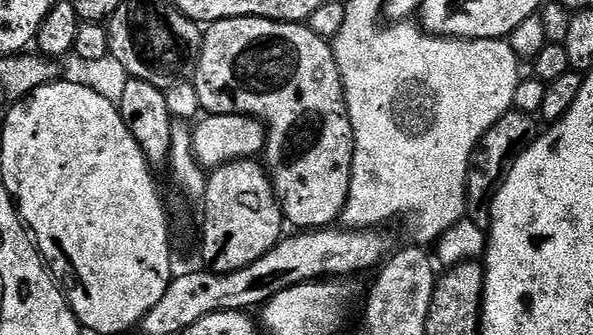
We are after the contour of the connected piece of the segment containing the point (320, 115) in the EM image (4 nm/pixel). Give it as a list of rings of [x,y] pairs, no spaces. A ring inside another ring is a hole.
[[[244,16],[243,18],[227,18],[226,20],[217,20],[214,24],[208,25],[204,29],[203,39],[201,42],[201,66],[195,77],[197,85],[197,93],[201,99],[202,109],[206,113],[214,116],[222,116],[223,114],[239,114],[240,116],[255,116],[258,120],[267,125],[267,143],[263,153],[264,163],[267,165],[268,171],[271,173],[273,188],[277,191],[277,197],[281,201],[283,215],[290,225],[294,224],[297,230],[324,230],[330,226],[336,225],[342,219],[345,211],[345,204],[349,200],[349,187],[351,186],[351,174],[353,173],[353,127],[351,126],[351,118],[349,117],[349,107],[345,101],[345,81],[341,79],[341,71],[333,57],[333,50],[330,41],[326,37],[315,34],[312,30],[301,22],[286,22],[283,20],[268,20],[267,18],[259,18],[258,16]]]

